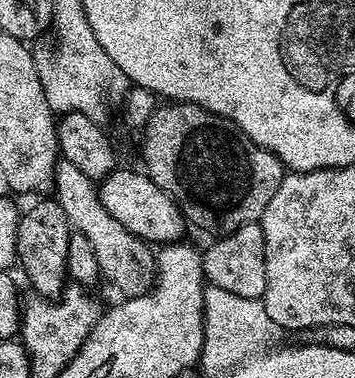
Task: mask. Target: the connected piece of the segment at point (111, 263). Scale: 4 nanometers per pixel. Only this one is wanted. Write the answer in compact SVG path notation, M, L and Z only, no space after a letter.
M61 160L53 170L51 190L52 193L57 193L54 194L55 201L59 208L63 208L70 227L91 240L91 248L95 248L95 260L99 260L101 278L109 281L125 298L138 298L141 294L148 294L157 281L154 247L127 232L127 228L123 228L123 224L119 224L119 220L115 220L115 216L111 216L107 208L103 208L94 179L83 176L83 172L75 168L75 164Z

